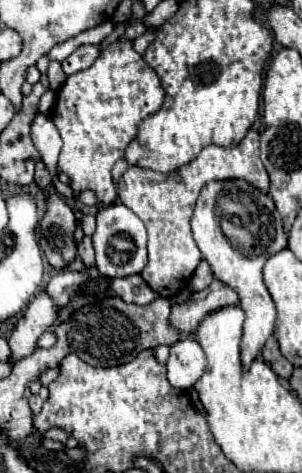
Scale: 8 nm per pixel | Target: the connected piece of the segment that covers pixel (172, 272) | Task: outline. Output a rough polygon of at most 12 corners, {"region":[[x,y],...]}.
{"region":[[259,132],[207,146],[171,176],[129,166],[119,200],[149,234],[141,278],[163,298],[201,262],[201,188],[241,178],[269,192]]}

